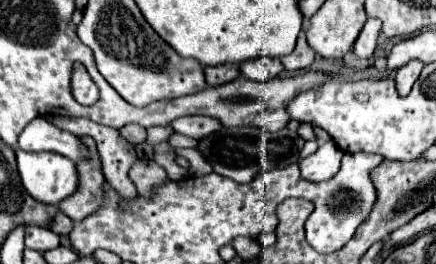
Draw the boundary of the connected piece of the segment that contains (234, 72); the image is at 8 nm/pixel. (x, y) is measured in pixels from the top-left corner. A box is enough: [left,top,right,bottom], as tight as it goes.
[204,64,240,86]

